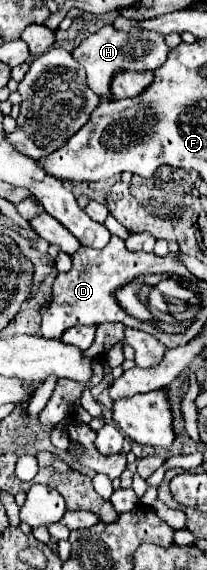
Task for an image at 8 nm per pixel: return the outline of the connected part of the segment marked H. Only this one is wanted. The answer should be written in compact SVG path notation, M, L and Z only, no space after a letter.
M103 26L95 34L89 34L75 50L75 60L83 66L87 76L87 86L99 96L107 100L115 100L111 92L111 80L119 72L145 72L157 70L165 64L169 56L169 48L165 44L165 36L153 30L131 28L131 30L117 30L113 26Z

